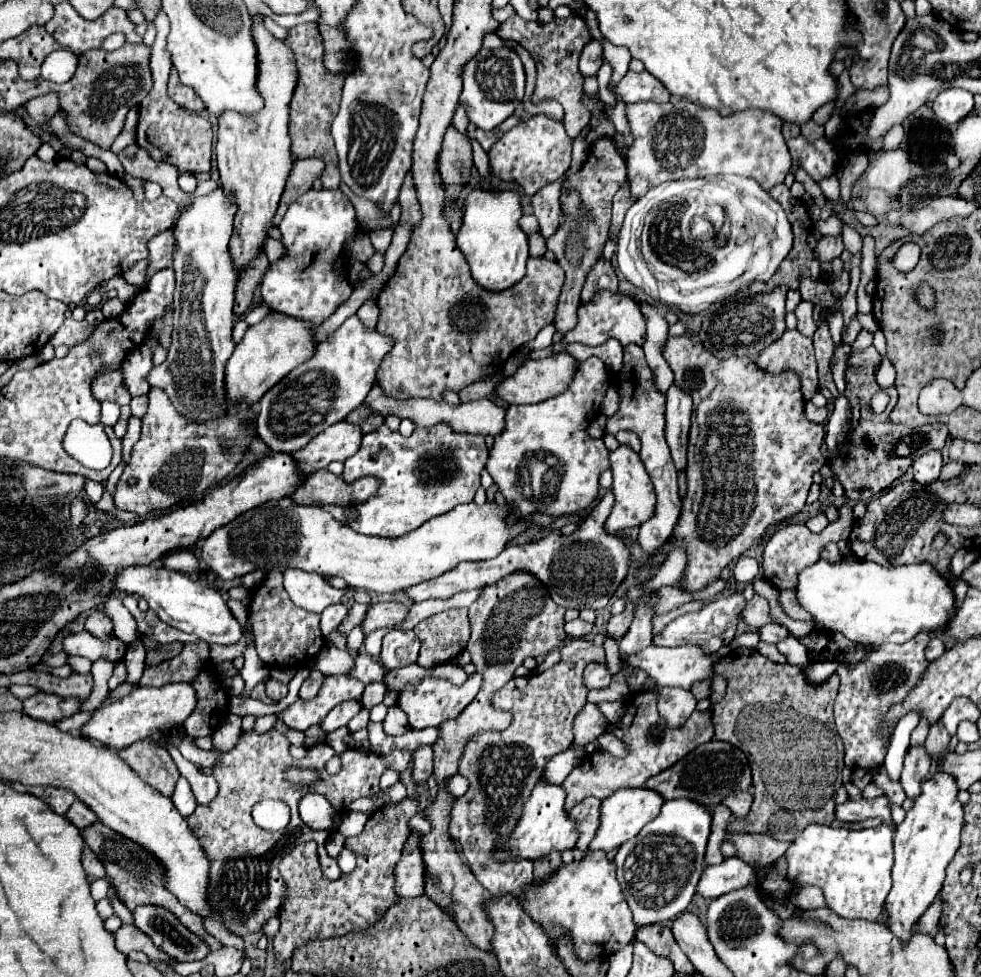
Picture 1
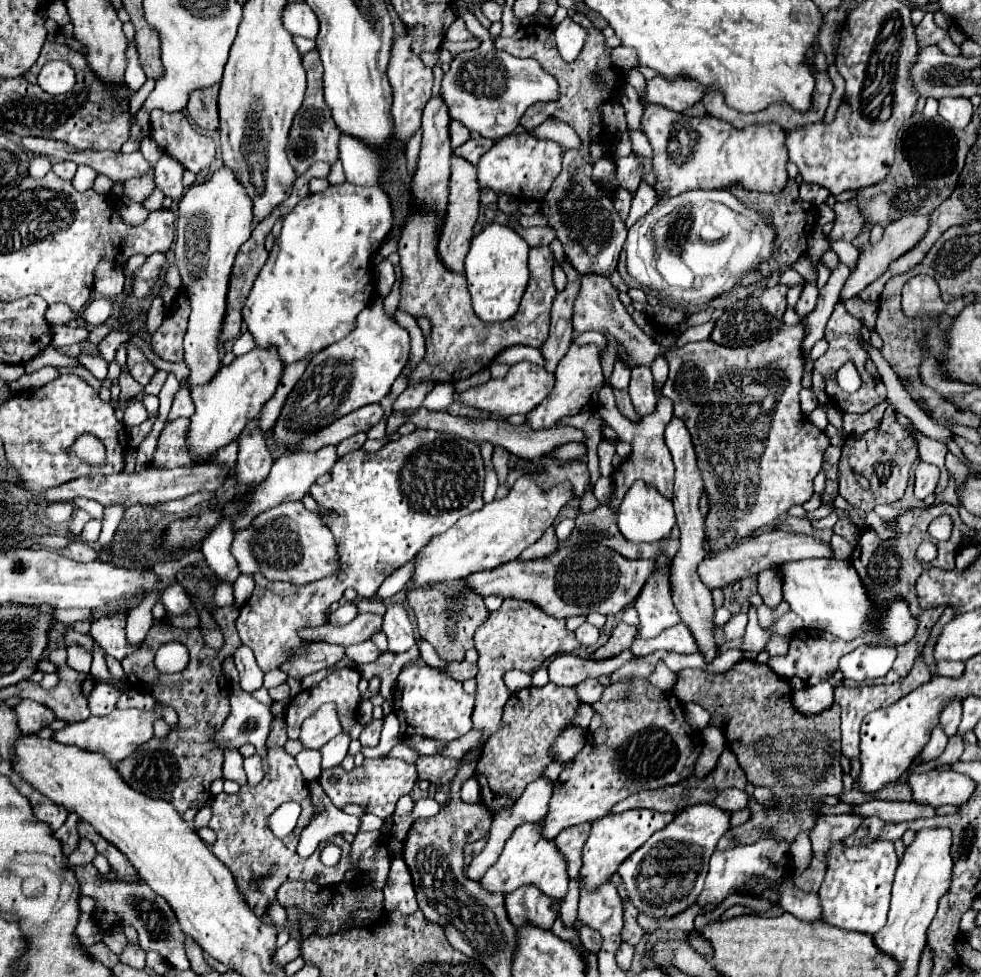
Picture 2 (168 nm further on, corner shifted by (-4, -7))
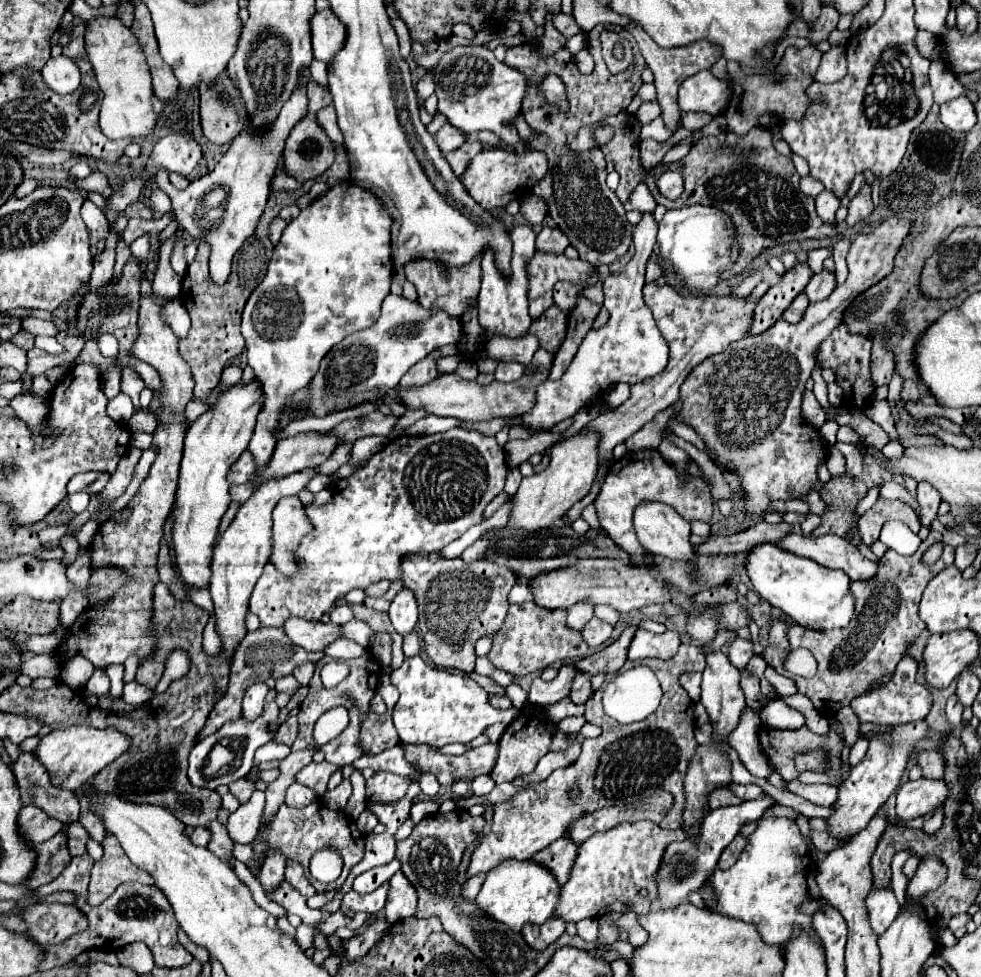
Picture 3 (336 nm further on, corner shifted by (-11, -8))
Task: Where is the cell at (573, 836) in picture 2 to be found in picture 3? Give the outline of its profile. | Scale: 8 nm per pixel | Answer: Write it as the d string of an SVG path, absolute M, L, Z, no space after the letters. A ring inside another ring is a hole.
M560 838L552 842L552 846L546 846L544 850L536 852L532 858L548 866L556 874L556 880L560 884L566 884L566 880L570 878L572 866L576 862L578 848L580 848L580 842L574 842L572 838Z

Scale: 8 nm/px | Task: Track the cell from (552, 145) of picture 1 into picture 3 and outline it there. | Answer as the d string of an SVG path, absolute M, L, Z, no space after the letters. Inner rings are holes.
M486 148L474 160L472 166L462 176L462 184L466 186L468 194L484 208L484 210L498 210L504 208L510 200L524 198L524 194L532 192L534 184L538 184L548 172L548 158L542 150L524 148L516 152L514 148Z

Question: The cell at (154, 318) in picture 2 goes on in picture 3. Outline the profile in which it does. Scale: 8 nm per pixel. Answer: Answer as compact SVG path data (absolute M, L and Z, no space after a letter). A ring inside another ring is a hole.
M178 228L174 236L170 236L168 240L164 240L162 248L160 248L160 260L158 260L158 270L152 282L152 290L158 298L178 298L180 296L180 288L182 288L182 276L178 276L172 266L170 266L170 256L174 250L174 242L176 237L183 230Z

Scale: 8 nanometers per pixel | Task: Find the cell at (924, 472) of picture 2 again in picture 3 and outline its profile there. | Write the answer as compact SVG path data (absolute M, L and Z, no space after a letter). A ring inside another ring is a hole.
M918 482L918 504L920 504L920 520L922 524L930 526L930 522L936 518L938 504L940 504L940 492L930 482Z

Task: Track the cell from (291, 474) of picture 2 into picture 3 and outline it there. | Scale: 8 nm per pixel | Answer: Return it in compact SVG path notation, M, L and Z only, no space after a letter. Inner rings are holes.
M306 468L300 472L294 472L290 476L284 476L280 480L272 478L264 486L260 486L238 510L228 530L222 534L214 558L212 558L212 576L210 576L210 596L214 600L214 612L218 618L218 634L222 636L222 652L232 656L238 642L244 638L246 624L244 616L248 612L248 600L254 590L256 580L262 574L264 564L270 558L270 538L272 538L272 510L278 504L280 498L296 496L300 490L306 488L306 484L316 476L316 468Z

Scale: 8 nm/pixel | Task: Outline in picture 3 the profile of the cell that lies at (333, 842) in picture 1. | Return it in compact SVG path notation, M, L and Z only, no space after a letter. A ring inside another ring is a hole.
M344 778L344 780L342 780L342 784L340 784L340 786L336 786L334 790L328 790L328 792L322 796L322 800L324 800L324 804L326 804L328 808L332 808L332 810L336 810L336 812L344 812L344 808L346 808L346 802L348 802L350 794L352 794L350 780L348 780L348 778Z

